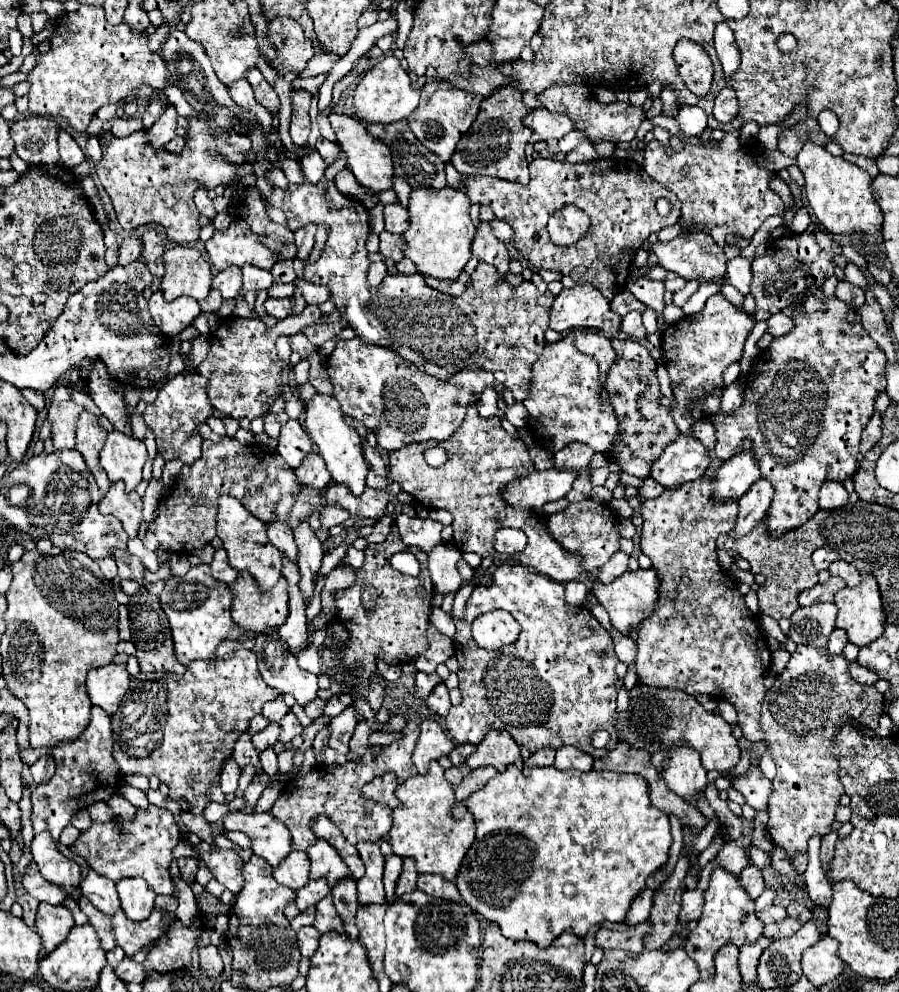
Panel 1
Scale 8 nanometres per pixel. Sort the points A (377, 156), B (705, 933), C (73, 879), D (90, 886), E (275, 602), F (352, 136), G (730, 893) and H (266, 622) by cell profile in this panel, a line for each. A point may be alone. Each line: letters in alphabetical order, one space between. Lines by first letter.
A F
B G
C
D
E H

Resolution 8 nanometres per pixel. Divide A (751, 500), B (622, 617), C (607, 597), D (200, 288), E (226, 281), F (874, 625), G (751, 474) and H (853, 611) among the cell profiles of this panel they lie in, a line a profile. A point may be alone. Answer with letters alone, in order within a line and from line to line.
A
B C
D
E
F H
G

